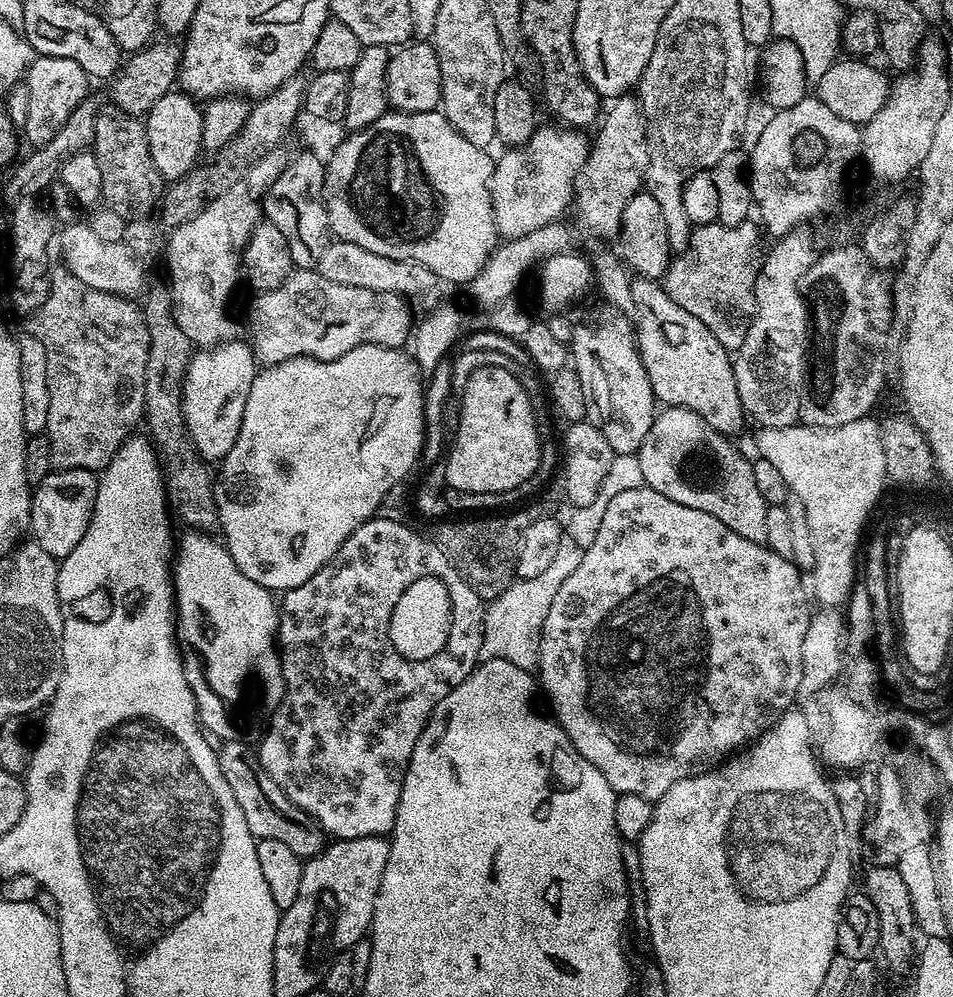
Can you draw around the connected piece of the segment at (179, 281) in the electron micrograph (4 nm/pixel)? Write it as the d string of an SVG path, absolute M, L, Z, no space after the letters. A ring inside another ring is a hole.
M269 150L252 161L243 173L244 185L233 186L207 201L200 211L178 226L168 237L168 283L178 326L186 338L200 346L215 346L228 332L228 303L236 283L242 280L244 248L252 231L262 220L262 197L280 177L286 156ZM200 343L200 344L199 344Z

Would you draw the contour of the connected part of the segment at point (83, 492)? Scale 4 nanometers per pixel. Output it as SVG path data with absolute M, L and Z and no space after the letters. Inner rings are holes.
M58 468L48 470L48 473L40 480L40 485L35 485L32 492L32 513L30 514L30 536L38 546L42 546L42 550L46 550L46 554L62 558L66 554L70 554L70 550L74 550L74 546L78 546L78 542L82 542L82 537L86 534L86 530L90 526L90 518L94 510L94 502L98 494L98 486L100 485L97 473L90 470L82 470L81 468Z

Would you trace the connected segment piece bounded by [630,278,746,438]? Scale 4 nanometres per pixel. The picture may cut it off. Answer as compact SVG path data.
M633 279L630 307L636 347L640 349L657 401L670 408L694 410L715 432L735 437L735 432L746 421L746 413L738 398L729 349L723 348L694 314L686 314L686 310L666 294L661 281Z

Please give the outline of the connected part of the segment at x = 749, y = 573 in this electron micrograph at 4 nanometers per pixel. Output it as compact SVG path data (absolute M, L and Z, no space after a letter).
M647 486L623 490L622 494L615 495L606 508L595 541L584 549L582 562L578 562L574 574L570 574L570 578L562 582L558 594L554 594L540 639L538 684L543 695L544 692L548 695L552 703L551 715L570 738L574 750L578 750L590 766L602 770L602 778L606 778L618 794L638 794L638 798L655 802L674 786L674 782L715 768L751 744L772 727L783 712L795 705L792 703L796 695L802 692L802 642L810 619L810 596L800 576L801 569L791 559L780 557L764 544L742 538L742 534L734 534L726 522L718 522L718 518L706 514L706 510L682 506L682 502L674 502L666 498L666 494L658 494L658 490Z

